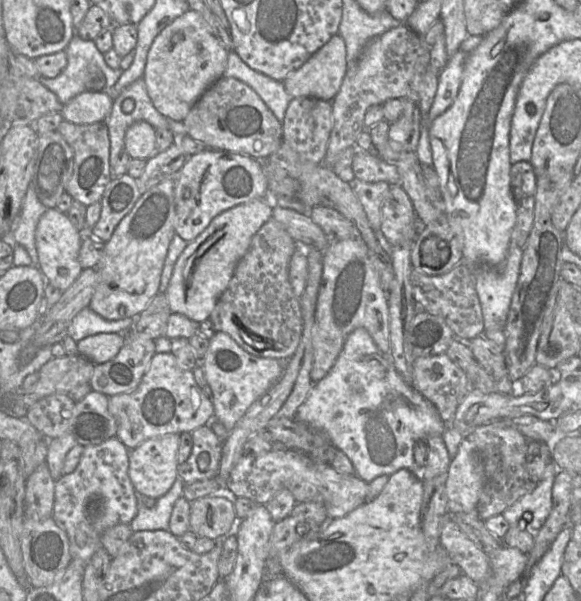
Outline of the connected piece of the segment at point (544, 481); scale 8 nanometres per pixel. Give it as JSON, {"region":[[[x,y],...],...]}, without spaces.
{"region":[[[551,457],[536,488],[502,513],[510,527],[519,527],[531,535],[536,535],[551,511],[552,487],[558,471]]]}

